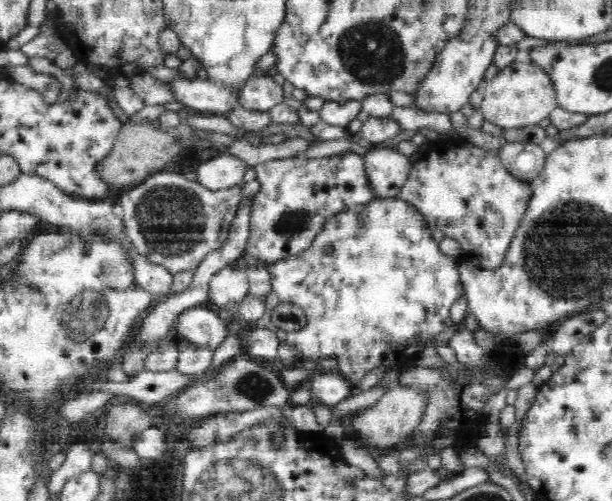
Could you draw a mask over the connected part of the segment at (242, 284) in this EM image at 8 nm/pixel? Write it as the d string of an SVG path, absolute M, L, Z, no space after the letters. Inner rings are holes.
M233 265L222 268L209 283L209 301L218 308L230 302L240 303L249 295L245 271Z

